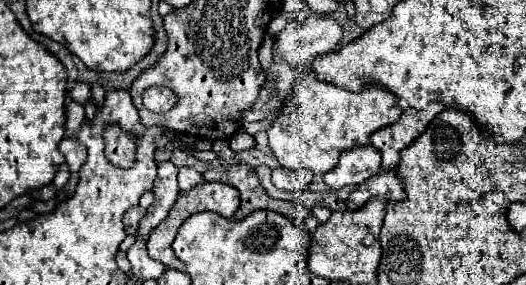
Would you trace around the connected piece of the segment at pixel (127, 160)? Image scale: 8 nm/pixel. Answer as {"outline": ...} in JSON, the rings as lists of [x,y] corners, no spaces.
{"outline":[[[105,124],[105,156],[119,168],[131,168],[137,154],[137,138],[133,132],[125,132],[119,124]]]}

